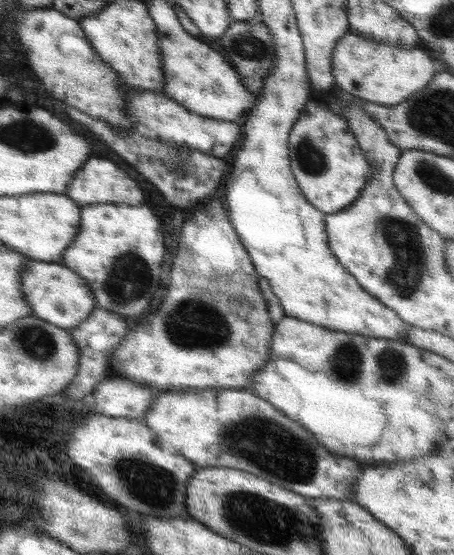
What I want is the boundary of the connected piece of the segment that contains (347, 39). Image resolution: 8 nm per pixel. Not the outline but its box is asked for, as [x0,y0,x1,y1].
[331,32,436,105]

